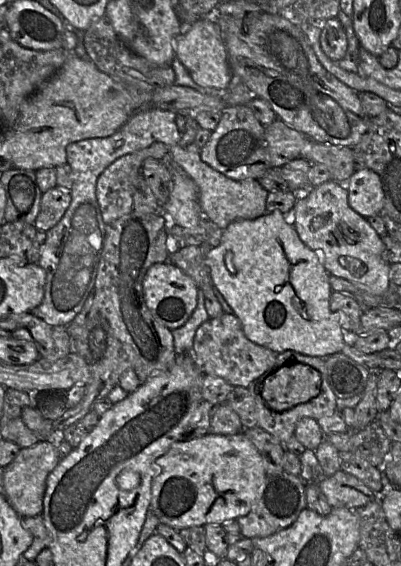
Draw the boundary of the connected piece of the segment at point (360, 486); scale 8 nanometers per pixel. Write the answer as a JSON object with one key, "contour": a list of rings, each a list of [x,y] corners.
{"contour":[[[342,470],[332,476],[322,477],[318,485],[332,508],[355,509],[379,497],[355,476]]]}

